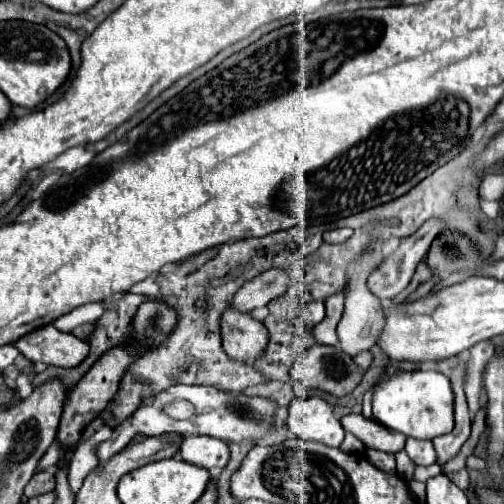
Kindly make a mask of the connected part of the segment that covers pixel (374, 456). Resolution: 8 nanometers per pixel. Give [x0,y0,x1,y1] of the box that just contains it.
[367,450,397,474]

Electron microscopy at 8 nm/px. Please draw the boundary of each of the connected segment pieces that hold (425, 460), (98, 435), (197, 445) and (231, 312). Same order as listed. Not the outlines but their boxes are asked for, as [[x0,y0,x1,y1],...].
[[405,438,435,466],[68,424,111,496],[181,436,229,470],[221,306,269,362]]

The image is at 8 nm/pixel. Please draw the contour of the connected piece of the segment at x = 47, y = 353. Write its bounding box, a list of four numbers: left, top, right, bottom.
[15,324,89,368]

